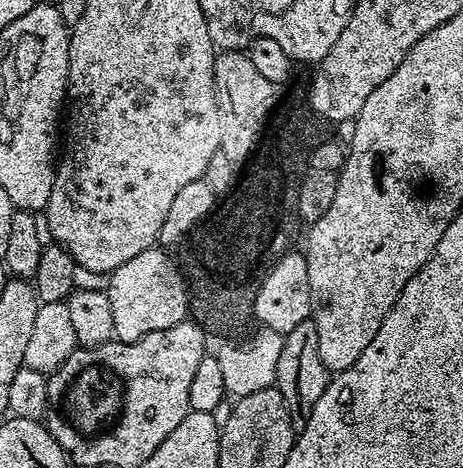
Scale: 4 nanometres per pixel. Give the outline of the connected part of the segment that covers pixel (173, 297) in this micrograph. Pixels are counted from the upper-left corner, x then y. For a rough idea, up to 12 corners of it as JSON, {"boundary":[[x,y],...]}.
{"boundary":[[155,248],[113,271],[116,341],[185,321],[181,279]]}

